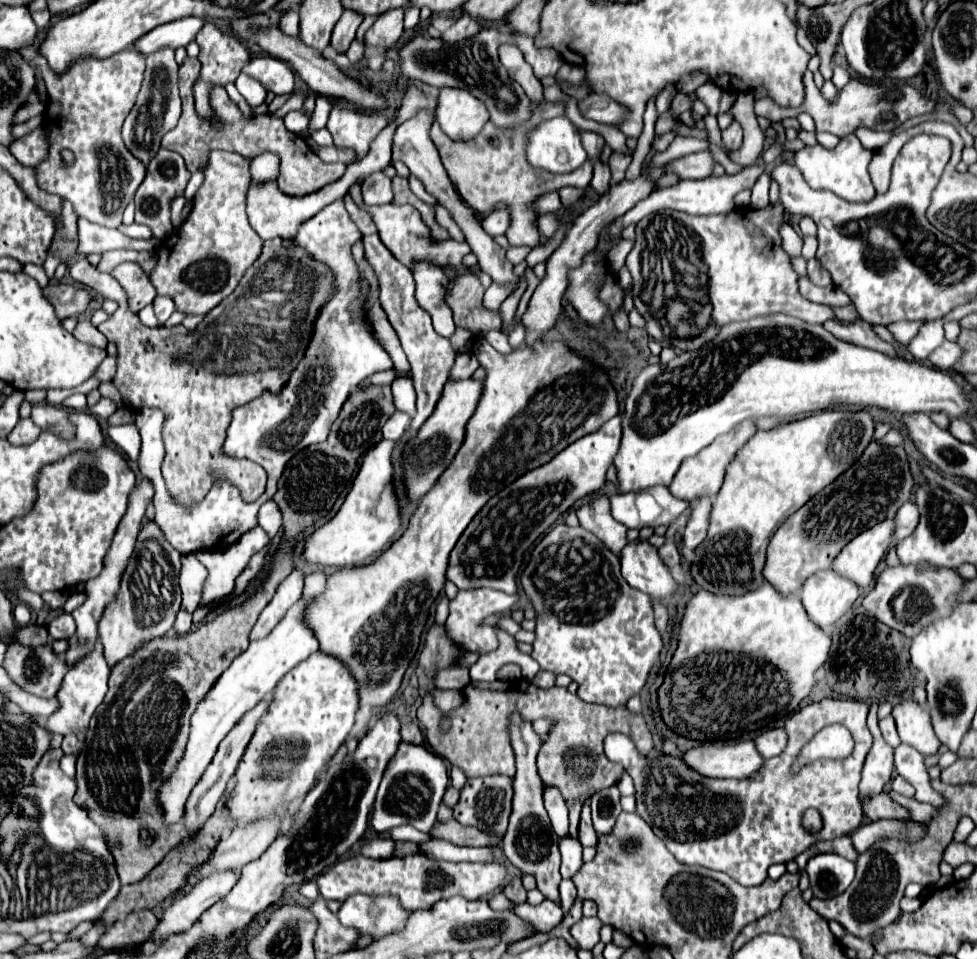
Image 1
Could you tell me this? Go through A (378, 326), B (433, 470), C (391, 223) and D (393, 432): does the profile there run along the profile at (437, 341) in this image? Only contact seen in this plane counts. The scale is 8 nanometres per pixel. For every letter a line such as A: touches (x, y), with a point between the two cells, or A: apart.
A: touches (387, 316)
B: touches (433, 410)
C: touches (392, 253)
D: touches (408, 425)

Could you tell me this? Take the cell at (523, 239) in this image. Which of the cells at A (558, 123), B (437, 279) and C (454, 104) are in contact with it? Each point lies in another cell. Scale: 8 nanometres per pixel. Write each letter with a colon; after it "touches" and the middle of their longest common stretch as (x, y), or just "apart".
A: touches (540, 168)
B: apart
C: touches (456, 139)

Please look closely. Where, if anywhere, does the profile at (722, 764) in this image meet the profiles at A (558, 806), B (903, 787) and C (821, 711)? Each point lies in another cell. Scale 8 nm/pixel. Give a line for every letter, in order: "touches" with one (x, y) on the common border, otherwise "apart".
A: apart
B: apart
C: touches (719, 777)

